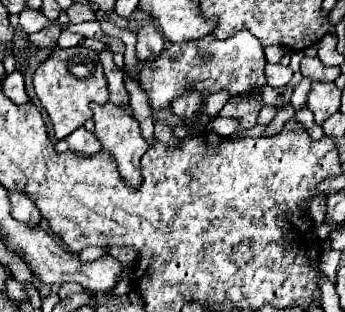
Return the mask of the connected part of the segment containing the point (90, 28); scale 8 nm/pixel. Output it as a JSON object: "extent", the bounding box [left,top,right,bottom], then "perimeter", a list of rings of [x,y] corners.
{"extent":[60,22,107,40],"perimeter":[[[83,22],[83,24],[73,24],[69,23],[68,25],[60,26],[61,29],[68,30],[70,32],[79,32],[83,34],[85,38],[95,38],[95,40],[107,40],[107,36],[103,34],[99,22]]]}

